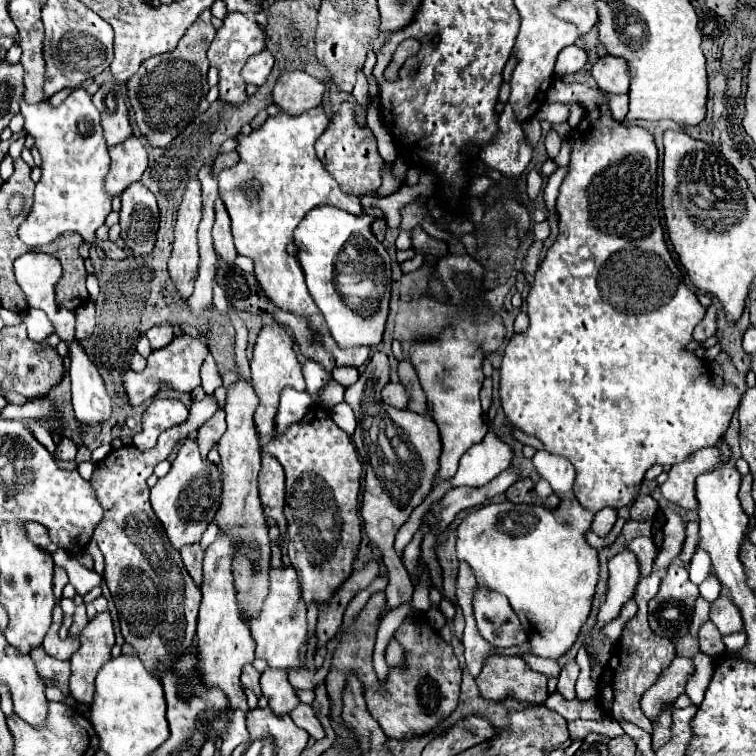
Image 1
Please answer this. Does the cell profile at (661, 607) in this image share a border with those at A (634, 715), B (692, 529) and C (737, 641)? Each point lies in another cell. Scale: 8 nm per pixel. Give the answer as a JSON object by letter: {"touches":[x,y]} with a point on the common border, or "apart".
{"A":{"touches":[648,615]},"B":{"touches":[683,563]},"C":"apart"}

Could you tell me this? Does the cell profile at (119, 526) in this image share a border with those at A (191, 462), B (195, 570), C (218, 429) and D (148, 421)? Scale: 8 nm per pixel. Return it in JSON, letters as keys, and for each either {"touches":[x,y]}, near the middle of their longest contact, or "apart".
{"A":{"touches":[161,523]},"B":{"touches":[187,570]},"C":{"touches":[206,419]},"D":{"touches":[160,435]}}

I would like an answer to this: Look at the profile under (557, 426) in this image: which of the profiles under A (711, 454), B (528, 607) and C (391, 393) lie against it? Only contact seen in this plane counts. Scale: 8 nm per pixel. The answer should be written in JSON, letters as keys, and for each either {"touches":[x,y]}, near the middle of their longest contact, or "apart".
{"A":{"touches":[693,453]},"B":{"touches":[581,504]},"C":"apart"}

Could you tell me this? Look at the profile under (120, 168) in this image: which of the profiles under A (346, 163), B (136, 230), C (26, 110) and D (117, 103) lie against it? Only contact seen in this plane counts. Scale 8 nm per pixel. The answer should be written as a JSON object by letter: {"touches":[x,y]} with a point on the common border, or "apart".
{"A":"apart","B":{"touches":[129,186]},"C":{"touches":[104,176]},"D":{"touches":[121,142]}}

